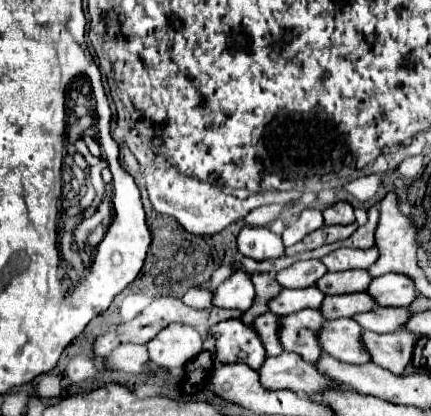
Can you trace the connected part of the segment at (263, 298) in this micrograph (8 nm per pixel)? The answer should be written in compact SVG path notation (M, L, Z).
M257 273L257 275L251 275L251 281L255 285L255 291L257 291L257 299L253 303L253 307L249 311L245 311L245 315L241 317L243 323L253 323L255 317L263 315L269 311L269 301L273 297L277 297L283 289L283 285L277 283L275 277L271 277L269 273Z

